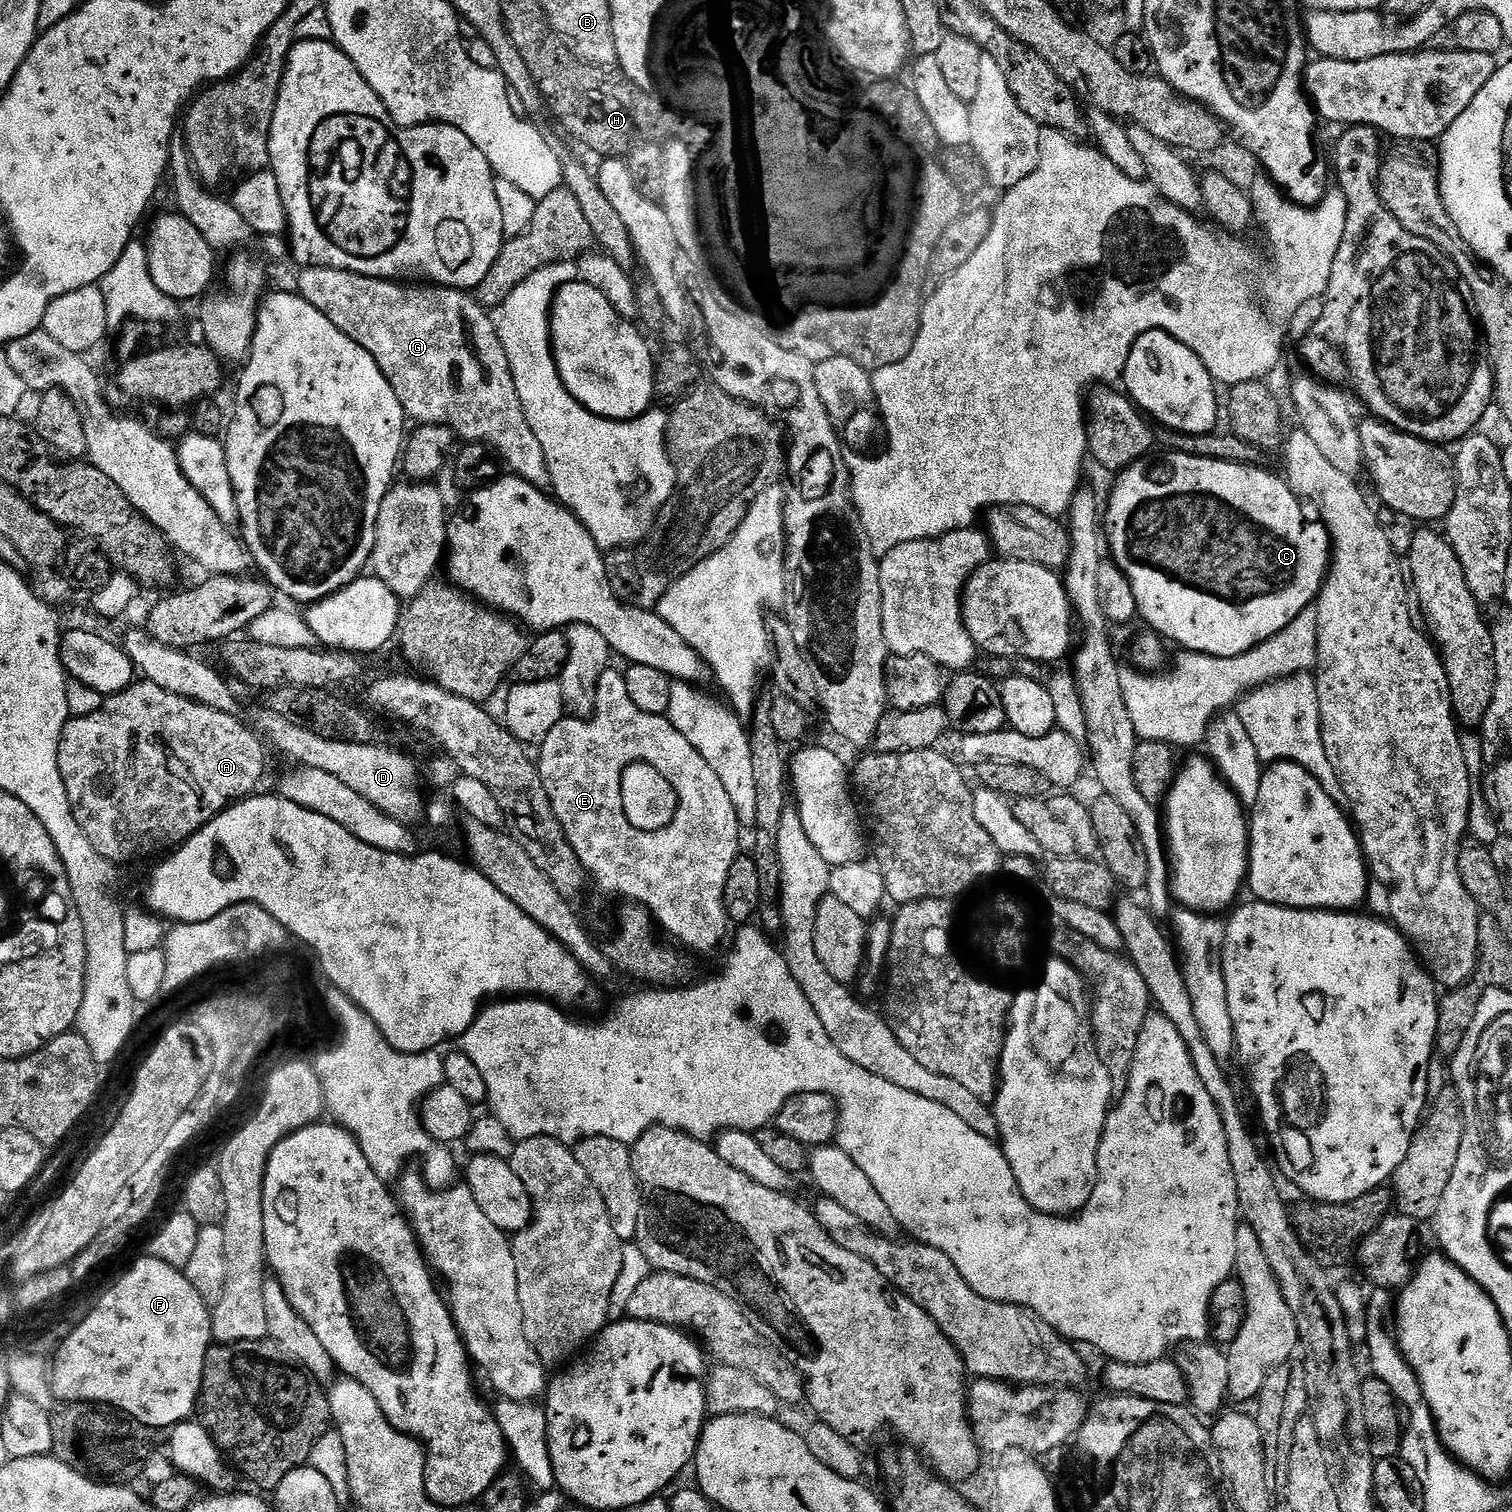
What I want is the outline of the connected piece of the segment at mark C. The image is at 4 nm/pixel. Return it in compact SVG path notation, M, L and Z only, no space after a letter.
M1161 451L1161 456L1149 454L1134 462L1129 468L1115 477L1112 497L1106 500L1106 511L1102 516L1102 528L1106 533L1106 548L1116 559L1118 567L1124 571L1127 587L1134 590L1136 612L1148 623L1151 631L1159 634L1165 641L1173 640L1181 644L1181 649L1189 652L1205 652L1207 656L1237 656L1257 648L1274 634L1281 632L1302 610L1313 607L1324 586L1324 578L1330 567L1330 541L1323 524L1310 521L1300 509L1301 501L1292 492L1287 480L1272 472L1263 472L1263 467L1250 464L1231 464L1221 460L1211 460L1205 456L1191 456L1185 452Z

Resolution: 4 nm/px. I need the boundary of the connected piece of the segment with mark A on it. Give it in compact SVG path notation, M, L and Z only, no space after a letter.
M144 678L139 682L133 682L125 692L107 697L101 708L95 710L94 714L69 719L68 725L62 730L62 738L58 746L58 770L62 774L62 782L66 786L70 806L74 810L74 818L78 826L82 826L82 834L90 838L90 846L94 846L94 850L98 850L102 858L124 866L127 860L140 860L143 856L154 855L155 852L171 853L181 844L186 843L199 828L205 828L219 812L253 795L259 789L256 787L264 776L264 748L266 749L265 741L257 736L239 715L222 713L211 709L210 706L191 701L190 698L167 693L161 686L156 686L154 682Z

